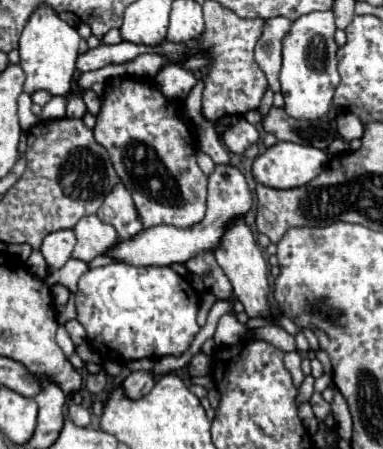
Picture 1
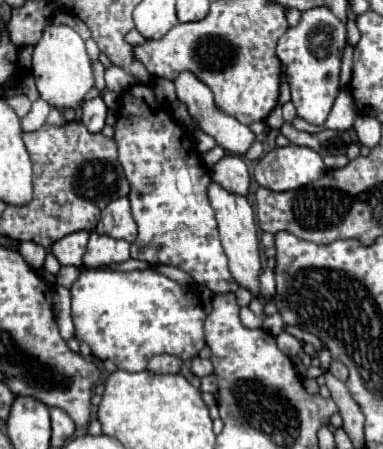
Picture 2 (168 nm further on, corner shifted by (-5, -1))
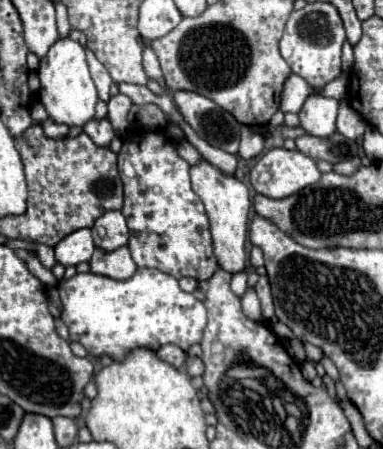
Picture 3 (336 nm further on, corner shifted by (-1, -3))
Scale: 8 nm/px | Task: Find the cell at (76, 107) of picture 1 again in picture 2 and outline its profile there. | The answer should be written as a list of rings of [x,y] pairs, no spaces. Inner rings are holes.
[[[100,97],[82,103],[82,123],[88,127],[88,131],[98,133],[104,127],[104,119],[106,119],[106,105]]]

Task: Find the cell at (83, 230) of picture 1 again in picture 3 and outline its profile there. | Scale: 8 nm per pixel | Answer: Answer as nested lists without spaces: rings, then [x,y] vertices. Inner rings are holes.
[[[120,247],[112,253],[94,249],[90,267],[92,267],[92,273],[96,273],[96,275],[104,275],[110,279],[120,279],[120,281],[130,279],[138,269],[138,265],[130,257],[128,247]]]

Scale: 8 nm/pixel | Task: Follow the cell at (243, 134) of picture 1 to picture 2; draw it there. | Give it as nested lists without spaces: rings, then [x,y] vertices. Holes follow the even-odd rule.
[[[188,71],[180,73],[180,75],[176,77],[174,85],[176,85],[176,97],[188,107],[188,111],[190,111],[190,115],[194,117],[196,125],[198,125],[204,133],[208,133],[210,137],[214,137],[216,143],[218,143],[222,149],[226,149],[226,151],[230,151],[230,153],[234,153],[234,155],[244,155],[252,143],[260,141],[260,137],[254,135],[248,125],[242,125],[242,123],[236,121],[234,117],[230,117],[230,115],[226,115],[226,113],[220,113],[220,109],[216,109],[216,105],[214,105],[214,101],[212,101],[212,91],[210,91],[194,73],[188,73]]]

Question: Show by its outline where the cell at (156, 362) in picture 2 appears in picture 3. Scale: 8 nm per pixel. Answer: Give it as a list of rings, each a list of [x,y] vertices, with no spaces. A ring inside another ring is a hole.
[[[164,345],[164,347],[160,347],[158,355],[160,355],[160,359],[164,359],[170,365],[174,365],[176,369],[180,369],[184,365],[184,361],[186,361],[184,351],[180,347],[176,347],[176,345]]]

